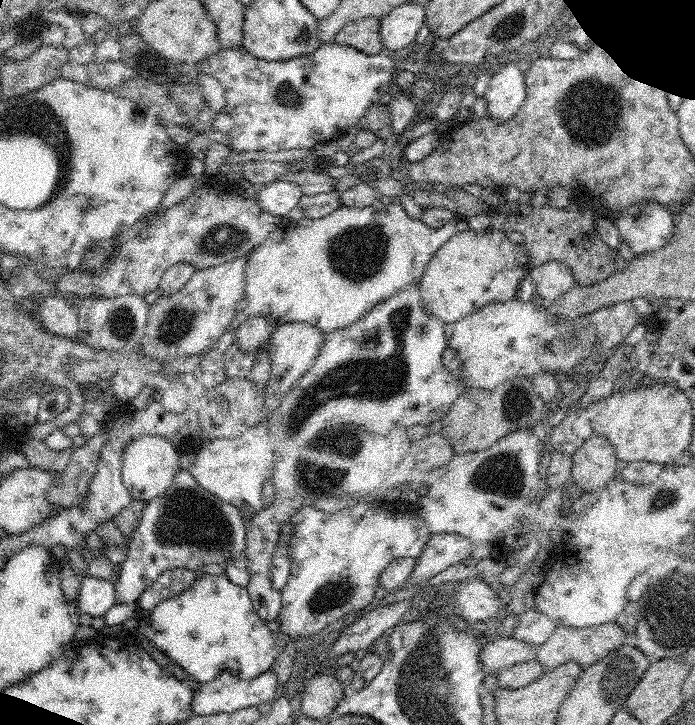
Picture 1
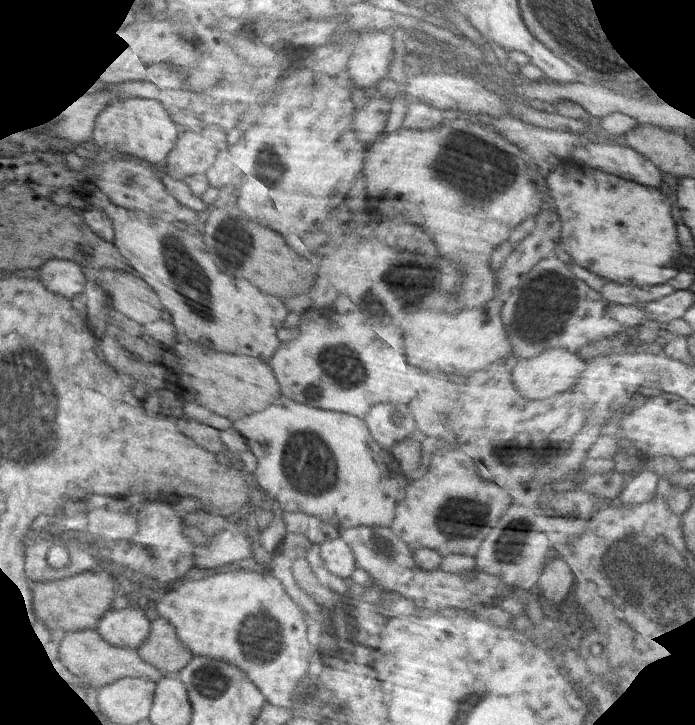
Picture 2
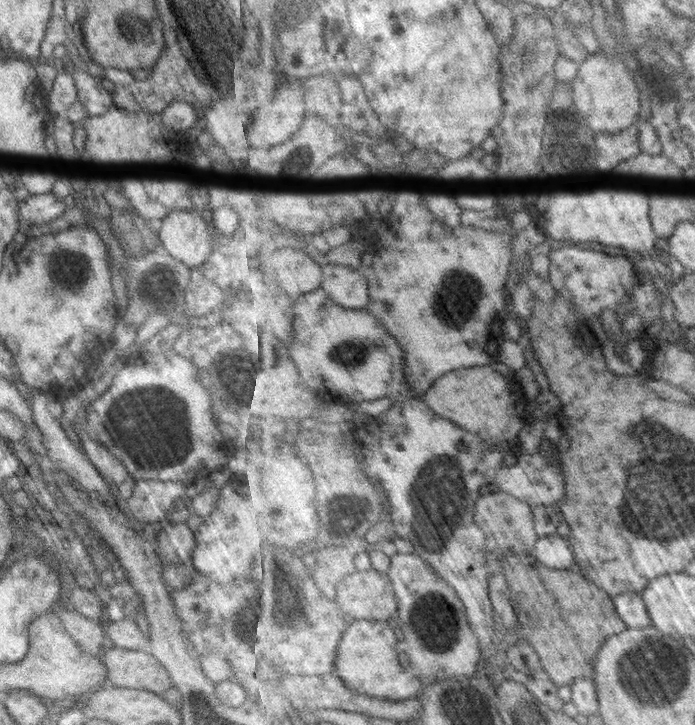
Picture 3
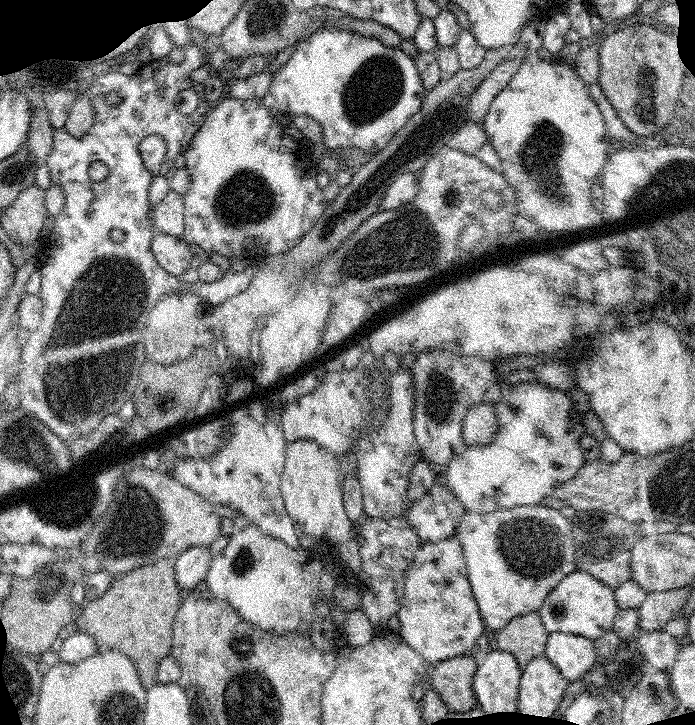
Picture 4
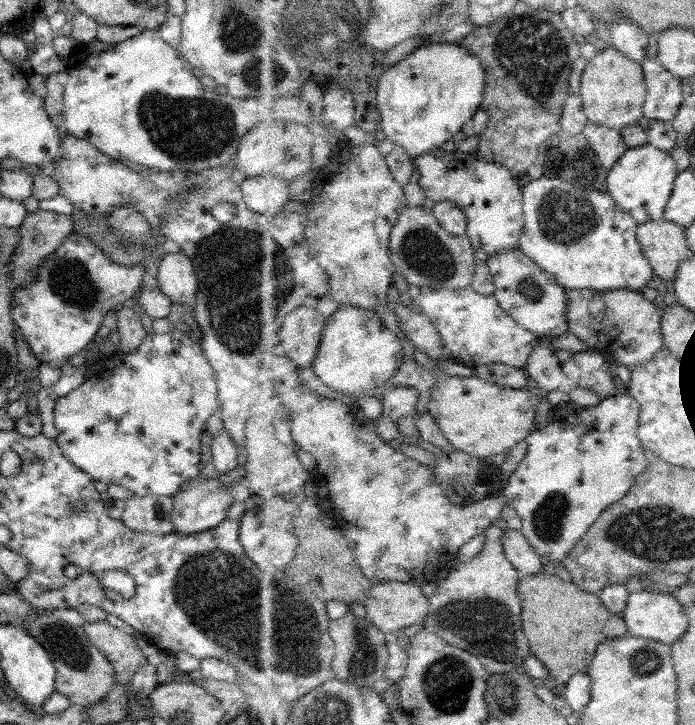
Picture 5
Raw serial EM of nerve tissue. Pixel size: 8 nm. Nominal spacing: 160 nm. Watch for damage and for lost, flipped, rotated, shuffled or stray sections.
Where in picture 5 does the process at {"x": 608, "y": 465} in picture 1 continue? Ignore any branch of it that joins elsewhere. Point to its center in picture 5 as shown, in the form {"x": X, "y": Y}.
{"x": 393, "y": 606}

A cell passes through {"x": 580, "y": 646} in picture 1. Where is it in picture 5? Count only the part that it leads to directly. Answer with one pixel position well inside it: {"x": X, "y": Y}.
{"x": 123, "y": 652}

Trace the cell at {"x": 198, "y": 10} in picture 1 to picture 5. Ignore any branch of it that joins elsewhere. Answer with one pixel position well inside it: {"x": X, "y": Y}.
{"x": 614, "y": 89}

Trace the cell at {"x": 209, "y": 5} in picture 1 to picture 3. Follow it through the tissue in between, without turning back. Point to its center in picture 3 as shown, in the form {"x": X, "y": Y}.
{"x": 612, "y": 150}

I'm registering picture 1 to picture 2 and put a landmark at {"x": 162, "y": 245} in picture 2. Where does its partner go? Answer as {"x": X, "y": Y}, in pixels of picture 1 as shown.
{"x": 574, "y": 349}

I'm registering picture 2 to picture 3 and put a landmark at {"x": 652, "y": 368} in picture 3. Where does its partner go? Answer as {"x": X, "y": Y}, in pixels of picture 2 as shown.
{"x": 92, "y": 509}

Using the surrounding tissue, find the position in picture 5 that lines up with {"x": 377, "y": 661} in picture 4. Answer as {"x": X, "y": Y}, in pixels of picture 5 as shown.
{"x": 655, "y": 404}

